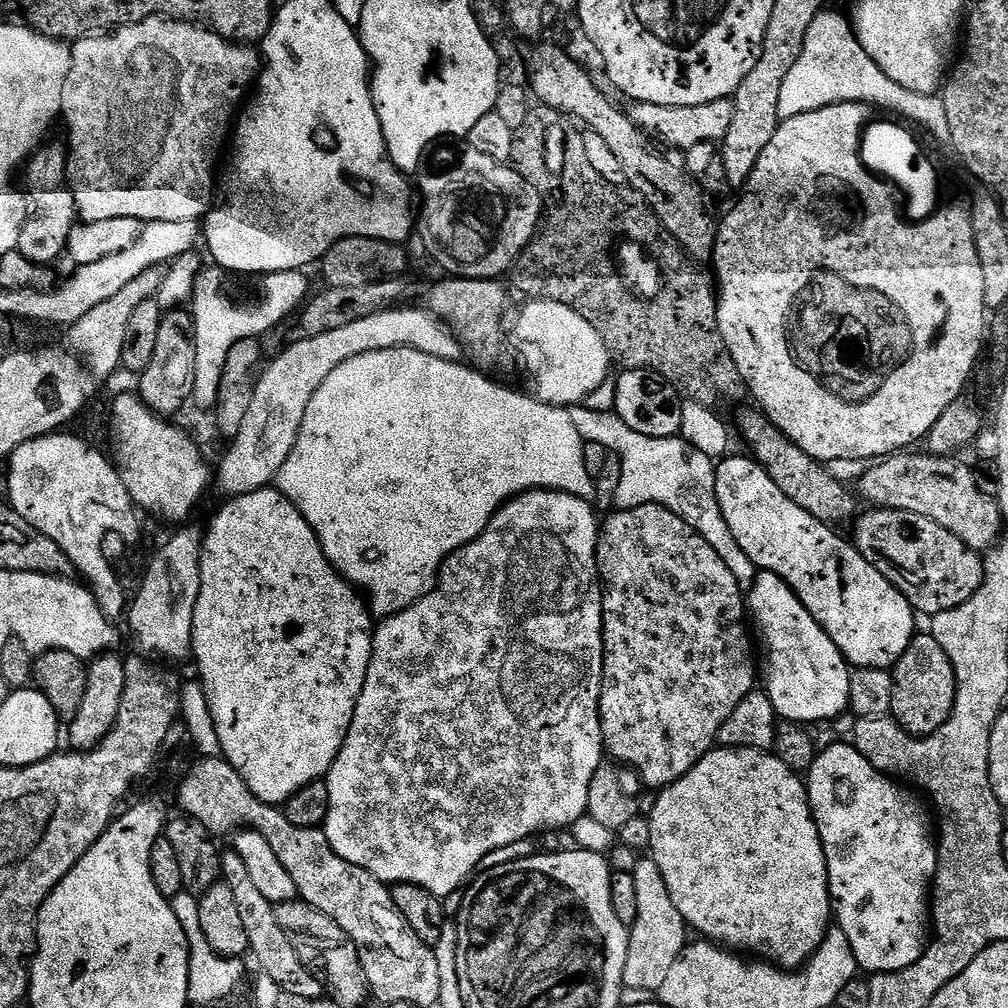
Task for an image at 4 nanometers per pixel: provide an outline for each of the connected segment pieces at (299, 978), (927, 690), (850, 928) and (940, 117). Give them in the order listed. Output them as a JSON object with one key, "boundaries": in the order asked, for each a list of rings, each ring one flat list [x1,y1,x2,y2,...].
{"boundaries":[[[228,850,221,855,220,870,222,883,230,886,230,891,234,894,234,903,238,905,242,926,246,930,248,939,248,952,256,959,255,967,259,971,270,974,282,991,303,998,323,997,326,992,323,979,315,971,312,973,304,965,307,963,302,959,300,953,294,950,294,946,290,946,290,938,286,934,286,930,282,930,282,926,278,926,274,905,257,890,254,881,250,879,249,872,246,871,246,862,242,862,242,858,234,850]],[[931,634,913,636,906,654,891,669,894,702,891,719,901,724,909,736,929,736,948,721,956,701,956,675,946,650,938,646]],[[855,746,848,748,828,748,817,755,816,761,806,773,806,787,808,789,808,805,812,808,812,817,818,826,820,841,826,854,826,866,828,867,828,889,832,899,832,915,835,927,846,934,846,942,850,942,850,950,854,950,854,958,861,969,864,968,868,974,877,972,897,972,906,970,906,966,914,966,918,958,930,940,930,889,932,880,936,877,936,854,938,851,937,841,934,839,934,828,928,825,928,816,920,805,916,796,907,792,903,783,897,782,891,776,885,776,862,754]],[[825,10,814,18,814,22,810,22,810,34,806,34,802,54,798,54,798,62,794,62,790,74,786,74,786,82,782,82,778,114,781,120,789,120,798,118,798,114,810,114,826,106,859,103,873,109,885,108,888,112,897,112,901,121,913,120,921,124,938,143,953,143,952,123,946,114,943,99,939,95,927,96,906,90,906,86,898,86,898,82,891,80,874,62,874,58,862,50,849,17,847,20,836,12]]]}

